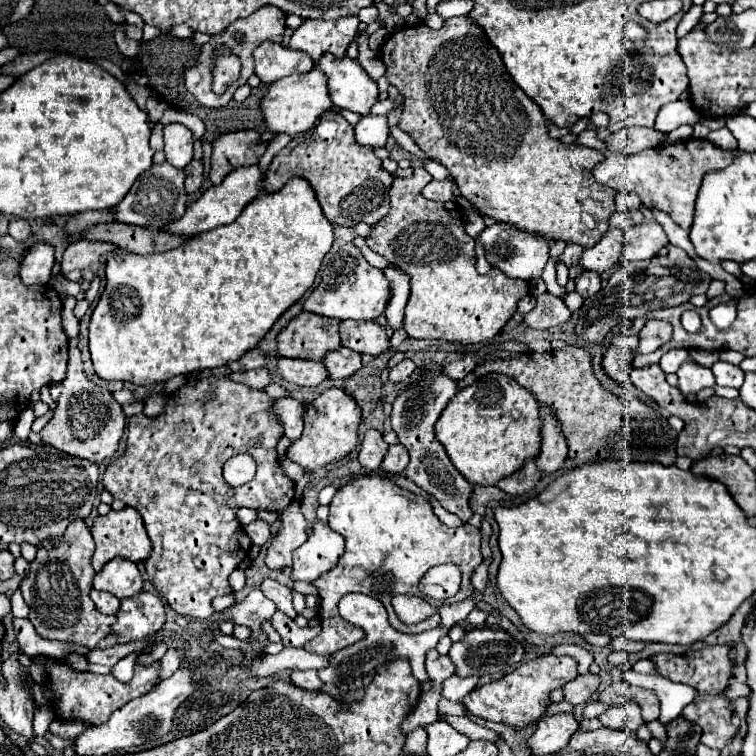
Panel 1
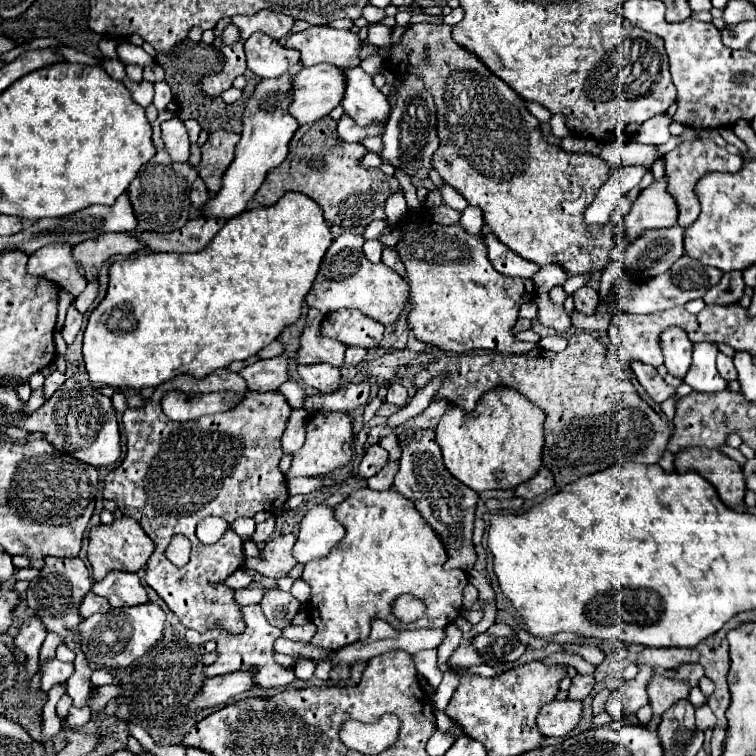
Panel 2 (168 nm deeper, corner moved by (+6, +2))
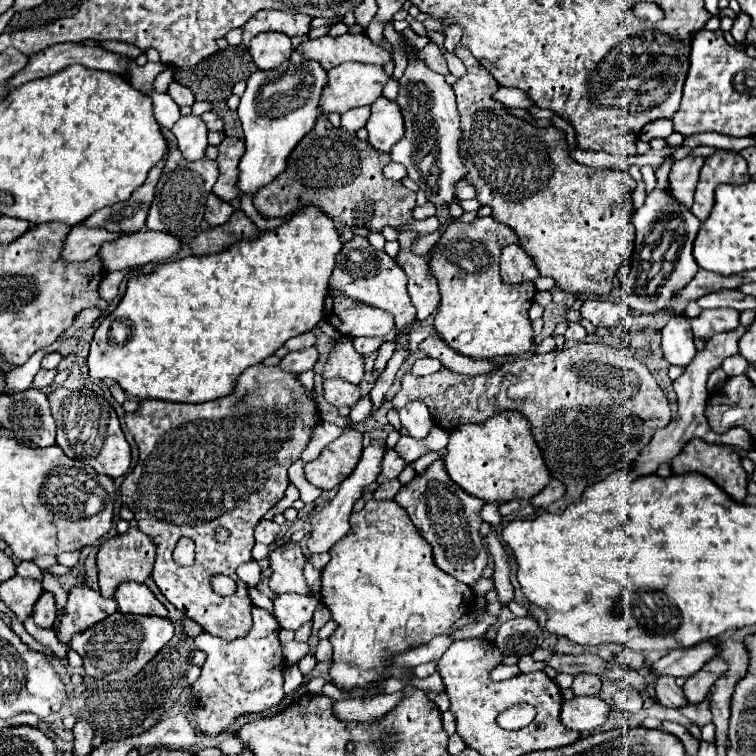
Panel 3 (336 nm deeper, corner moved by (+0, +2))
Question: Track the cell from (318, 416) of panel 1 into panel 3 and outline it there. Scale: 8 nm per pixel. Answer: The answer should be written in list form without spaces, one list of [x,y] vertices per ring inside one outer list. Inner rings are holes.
[[[346,426],[342,436],[328,444],[322,454],[304,466],[304,474],[310,484],[332,490],[356,468],[362,456],[362,432]]]

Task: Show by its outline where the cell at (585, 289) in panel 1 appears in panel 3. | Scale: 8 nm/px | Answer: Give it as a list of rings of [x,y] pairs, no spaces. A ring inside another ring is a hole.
[[[586,300],[580,308],[580,316],[594,326],[616,328],[621,323],[626,329],[632,323],[632,310],[626,304],[616,304],[608,300]]]

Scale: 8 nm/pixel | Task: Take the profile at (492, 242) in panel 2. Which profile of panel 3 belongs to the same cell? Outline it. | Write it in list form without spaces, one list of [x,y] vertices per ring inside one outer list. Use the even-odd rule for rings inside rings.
[[[510,244],[502,250],[500,276],[506,284],[518,284],[524,280],[538,278],[540,272],[538,272],[534,260],[518,244]]]

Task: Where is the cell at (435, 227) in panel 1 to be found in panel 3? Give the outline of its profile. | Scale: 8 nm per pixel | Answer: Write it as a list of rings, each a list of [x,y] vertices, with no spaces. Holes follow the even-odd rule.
[[[476,218],[472,224],[452,222],[440,236],[430,258],[430,270],[438,280],[442,296],[434,328],[456,352],[476,360],[492,360],[496,356],[530,350],[534,330],[528,308],[536,294],[536,286],[534,282],[504,284],[498,274],[498,260],[504,244],[516,242],[518,236],[514,230],[494,218]]]

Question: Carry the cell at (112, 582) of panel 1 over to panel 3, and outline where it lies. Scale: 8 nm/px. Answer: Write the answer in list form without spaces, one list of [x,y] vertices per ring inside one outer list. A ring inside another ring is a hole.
[[[124,582],[124,584],[118,586],[114,598],[118,602],[120,612],[168,618],[168,610],[164,608],[162,602],[156,600],[156,596],[150,592],[150,588],[146,584]]]

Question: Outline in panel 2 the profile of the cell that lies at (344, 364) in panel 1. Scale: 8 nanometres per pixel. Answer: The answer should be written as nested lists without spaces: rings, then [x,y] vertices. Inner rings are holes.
[[[348,348],[344,354],[344,366],[352,366],[352,364],[360,364],[366,356],[364,348]]]

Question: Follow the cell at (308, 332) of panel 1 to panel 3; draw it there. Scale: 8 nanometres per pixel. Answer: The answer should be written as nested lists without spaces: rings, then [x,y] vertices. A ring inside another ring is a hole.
[[[342,338],[336,342],[326,366],[324,366],[324,378],[342,378],[352,384],[360,384],[364,378],[364,358],[354,352],[352,340]]]

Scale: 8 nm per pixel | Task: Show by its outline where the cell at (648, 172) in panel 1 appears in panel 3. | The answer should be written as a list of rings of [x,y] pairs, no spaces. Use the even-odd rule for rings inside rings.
[[[716,150],[710,158],[706,158],[706,164],[700,172],[692,212],[704,222],[714,206],[714,190],[718,184],[746,184],[748,180],[748,166],[740,154]]]

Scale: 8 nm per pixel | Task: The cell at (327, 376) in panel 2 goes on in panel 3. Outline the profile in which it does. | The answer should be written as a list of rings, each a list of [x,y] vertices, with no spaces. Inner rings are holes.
[[[336,378],[336,380],[326,380],[326,382],[324,382],[324,396],[326,396],[326,400],[328,400],[330,404],[334,404],[334,406],[338,406],[338,408],[340,408],[340,406],[352,408],[352,406],[356,406],[358,400],[362,398],[362,392],[360,392],[358,386],[350,384],[350,382],[346,382],[346,380]]]

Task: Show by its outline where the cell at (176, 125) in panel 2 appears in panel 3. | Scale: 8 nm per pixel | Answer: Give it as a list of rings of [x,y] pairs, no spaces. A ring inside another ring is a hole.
[[[182,116],[174,126],[172,134],[178,140],[178,148],[186,160],[200,160],[208,148],[208,128],[202,118],[198,116]]]

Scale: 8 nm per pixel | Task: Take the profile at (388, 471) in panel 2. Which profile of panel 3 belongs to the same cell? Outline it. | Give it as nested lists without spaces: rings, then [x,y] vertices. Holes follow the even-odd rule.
[[[390,480],[386,484],[382,484],[376,492],[374,492],[374,500],[394,500],[394,496],[400,490],[400,480]]]

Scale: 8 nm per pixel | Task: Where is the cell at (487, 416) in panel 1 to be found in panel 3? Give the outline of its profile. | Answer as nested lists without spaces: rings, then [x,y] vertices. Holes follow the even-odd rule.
[[[500,412],[482,424],[462,424],[450,434],[444,466],[464,492],[484,502],[504,504],[510,500],[528,500],[550,482],[542,454],[532,438],[530,424],[520,412]]]

